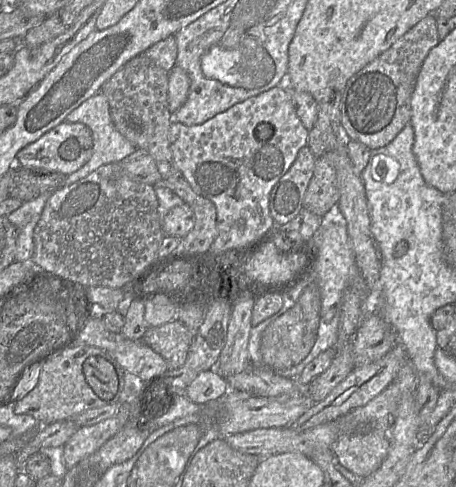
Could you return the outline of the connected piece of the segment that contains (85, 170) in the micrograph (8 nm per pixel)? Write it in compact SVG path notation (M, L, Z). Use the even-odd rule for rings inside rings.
M101 92L90 97L72 112L70 112L66 116L65 121L69 123L83 123L91 130L93 139L93 152L91 158L87 163L85 163L74 173L66 176L64 185L70 185L86 177L103 165L110 163L119 163L127 156L135 152L137 149L136 146L128 139L126 139L114 126L110 115L108 100L106 96Z

